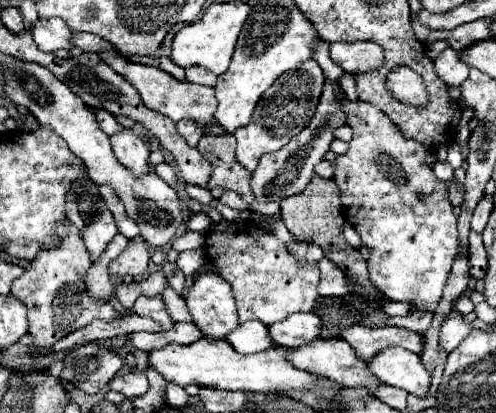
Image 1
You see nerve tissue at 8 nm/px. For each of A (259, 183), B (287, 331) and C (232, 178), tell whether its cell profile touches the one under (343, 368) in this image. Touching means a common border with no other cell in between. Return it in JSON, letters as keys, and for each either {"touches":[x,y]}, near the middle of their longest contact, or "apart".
{"A":"apart","B":{"touches":[307,343]},"C":"apart"}

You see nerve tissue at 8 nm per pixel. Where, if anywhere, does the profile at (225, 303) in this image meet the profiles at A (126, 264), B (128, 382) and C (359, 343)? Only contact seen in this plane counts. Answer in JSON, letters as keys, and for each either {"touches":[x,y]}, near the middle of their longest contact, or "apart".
{"A":"apart","B":"apart","C":"apart"}

